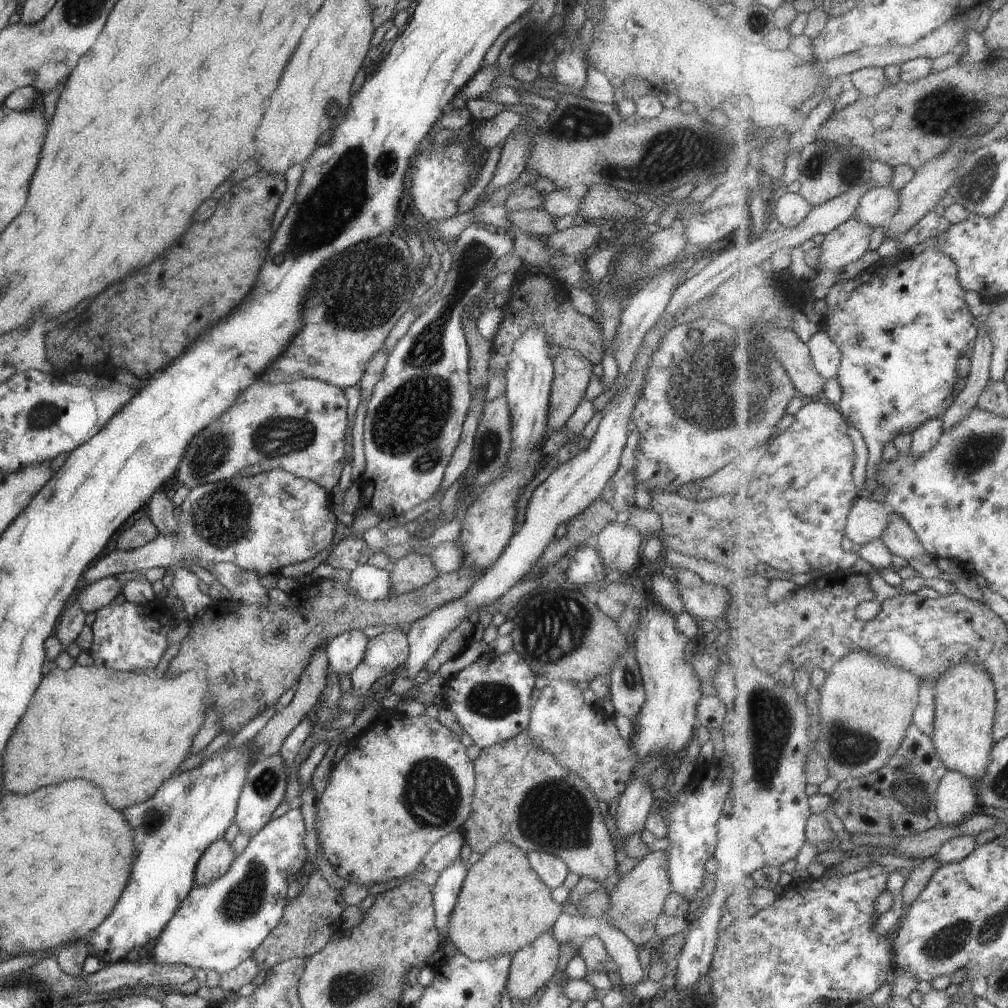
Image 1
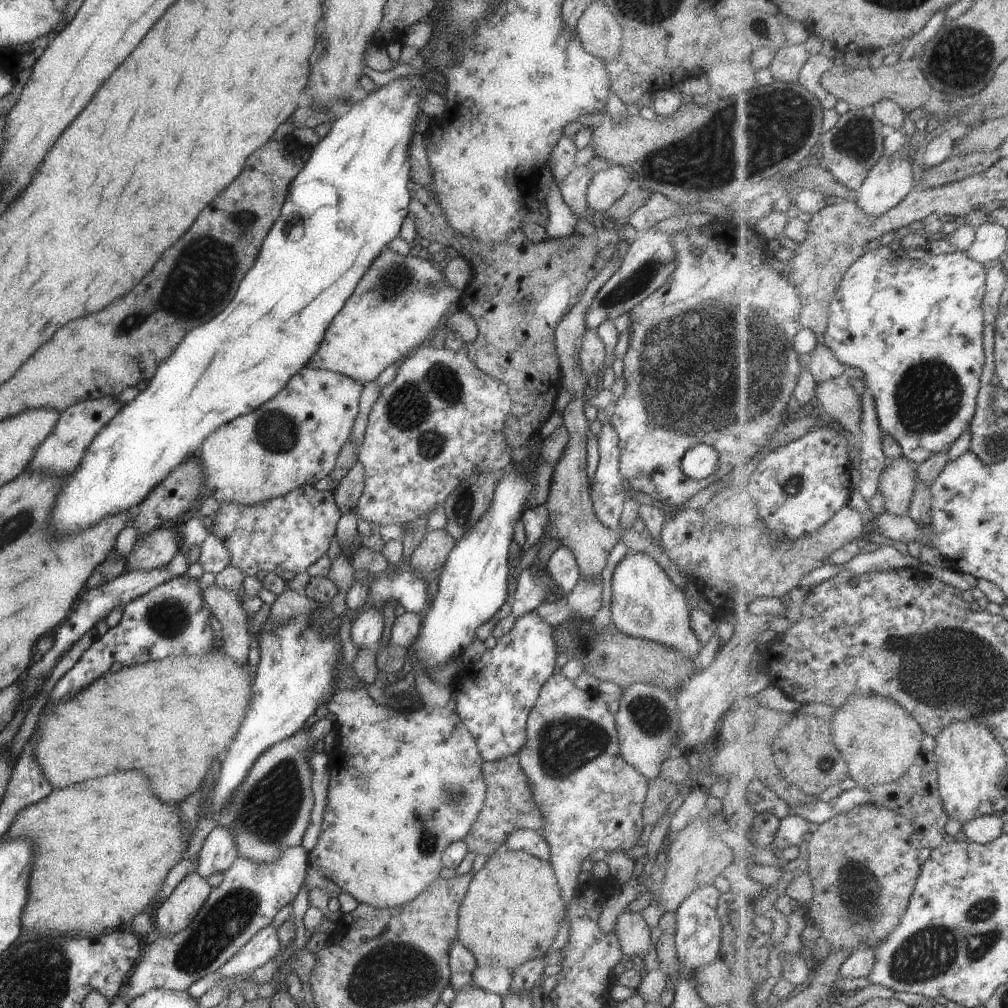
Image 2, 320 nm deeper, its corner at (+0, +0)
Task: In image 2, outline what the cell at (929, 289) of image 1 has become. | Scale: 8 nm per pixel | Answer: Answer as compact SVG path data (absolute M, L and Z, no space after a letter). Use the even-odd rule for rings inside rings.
M879 247L865 253L849 272L843 277L834 299L830 304L828 329L824 334L825 344L835 352L837 358L847 366L859 368L864 373L866 386L871 390L875 408L878 414L878 424L881 430L899 441L902 454L915 464L927 462L932 456L947 453L951 446L967 432L978 410L980 380L986 366L984 344L985 316L984 296L987 292L985 264L973 260L967 253L956 252L946 255L935 255L927 248L897 250Z

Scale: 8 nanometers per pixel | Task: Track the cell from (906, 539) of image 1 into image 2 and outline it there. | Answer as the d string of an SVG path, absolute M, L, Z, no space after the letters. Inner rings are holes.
M905 455L891 459L880 476L880 491L885 496L886 512L908 518L916 489L916 466Z

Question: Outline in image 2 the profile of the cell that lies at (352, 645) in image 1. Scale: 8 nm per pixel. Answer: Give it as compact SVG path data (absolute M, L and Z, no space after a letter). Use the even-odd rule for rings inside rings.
M375 607L359 614L350 626L350 640L359 649L364 649L378 642L383 632L383 615Z

